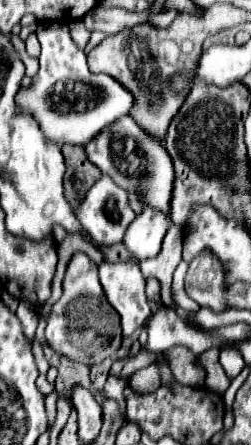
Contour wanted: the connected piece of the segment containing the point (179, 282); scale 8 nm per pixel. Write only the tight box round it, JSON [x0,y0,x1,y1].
[171,261,201,312]

